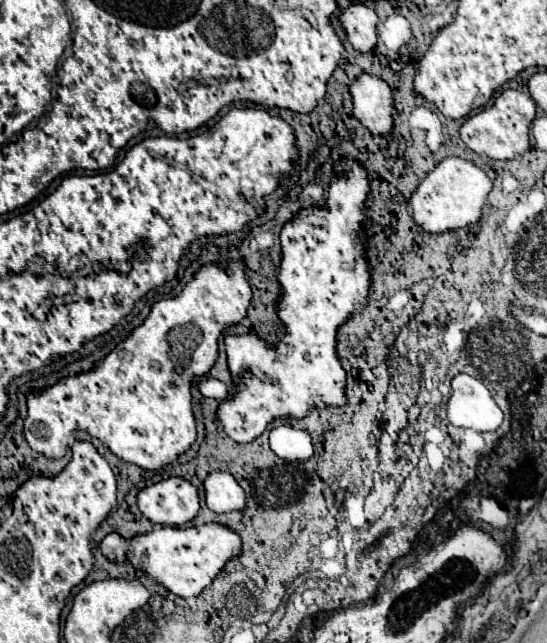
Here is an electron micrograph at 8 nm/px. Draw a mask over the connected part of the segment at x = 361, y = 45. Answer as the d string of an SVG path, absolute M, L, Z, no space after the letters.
M351 5L349 9L341 11L341 21L347 31L349 41L353 47L361 53L371 51L377 43L375 35L375 25L377 25L377 15L373 9L365 5Z

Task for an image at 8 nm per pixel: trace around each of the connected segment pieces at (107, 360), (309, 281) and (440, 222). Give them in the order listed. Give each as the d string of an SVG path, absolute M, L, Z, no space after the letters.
M233 259L227 263L227 267L229 271L225 271L219 263L205 263L193 275L193 279L185 283L177 297L165 297L153 303L147 319L89 371L63 377L55 385L49 385L41 391L29 391L23 433L31 449L47 457L63 457L71 433L75 429L83 429L107 445L119 459L135 463L143 469L159 469L171 463L179 453L187 451L197 437L189 393L191 381L201 379L213 367L219 355L219 335L225 331L225 327L245 317L247 305L251 301L245 261Z
M341 157L333 165L333 179L329 183L327 199L323 203L311 205L309 209L301 209L291 221L287 221L281 229L281 265L277 273L277 281L281 285L281 295L277 297L275 313L283 327L283 339L275 345L269 345L261 339L255 331L247 331L243 335L227 335L225 337L225 351L227 351L227 365L233 379L233 395L219 403L217 417L223 425L223 431L237 443L251 443L255 441L265 427L273 419L289 417L289 419L303 419L309 415L311 409L317 407L315 397L325 407L343 407L347 403L345 387L347 387L347 373L341 365L337 355L337 335L339 327L349 321L355 311L355 305L367 305L369 283L371 283L371 263L367 259L367 247L355 247L355 241L361 241L361 233L367 231L369 215L365 201L369 199L371 185L367 167L351 157Z
M449 157L443 159L411 195L411 213L415 223L419 223L429 233L441 233L447 229L463 227L479 221L481 209L485 205L485 195L489 191L491 181L479 167L459 157Z

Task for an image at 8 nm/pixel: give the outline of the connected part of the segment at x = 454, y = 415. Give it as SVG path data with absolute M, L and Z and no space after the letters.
M459 373L453 377L451 387L453 395L447 403L447 413L453 425L477 431L495 431L503 423L503 411L479 379Z

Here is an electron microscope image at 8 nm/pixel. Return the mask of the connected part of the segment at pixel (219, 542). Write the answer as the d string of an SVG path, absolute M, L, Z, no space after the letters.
M205 523L199 527L159 527L133 537L109 533L101 541L101 551L109 561L129 563L145 571L163 589L187 599L199 595L223 571L225 563L243 553L243 541L231 527Z

